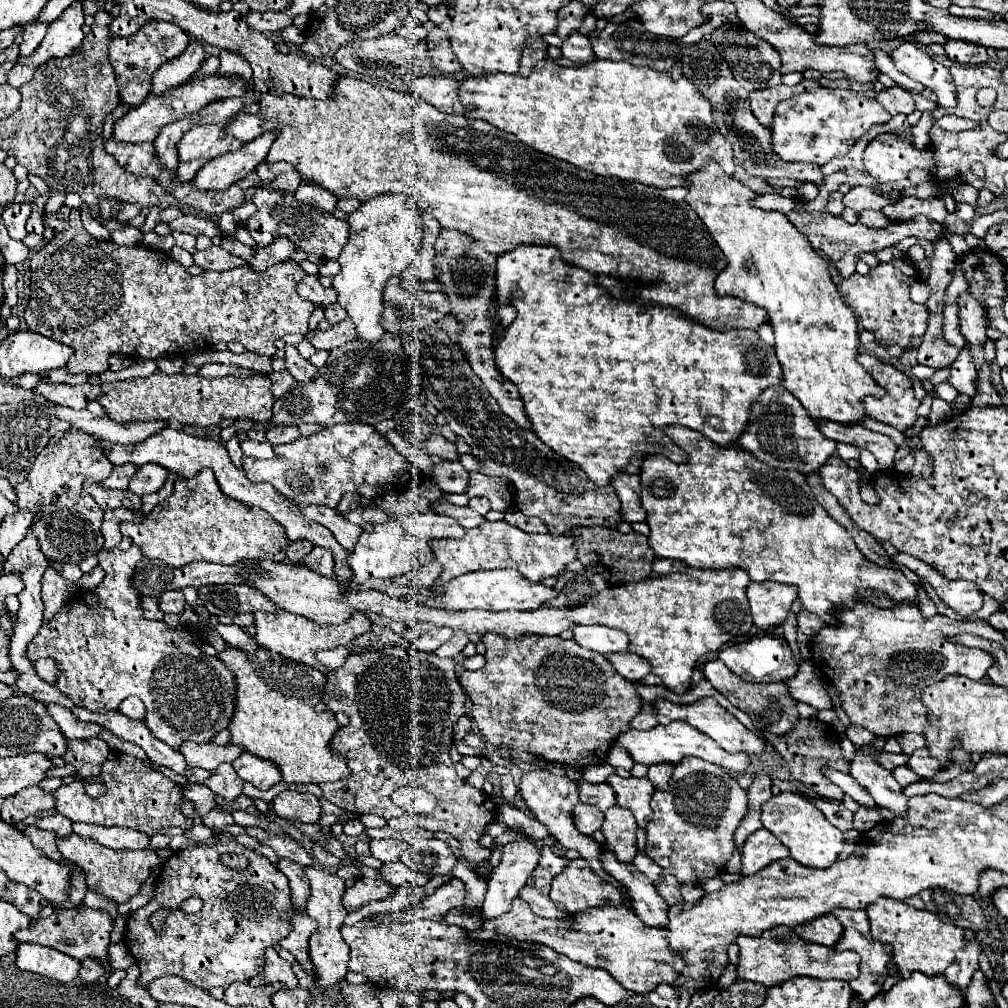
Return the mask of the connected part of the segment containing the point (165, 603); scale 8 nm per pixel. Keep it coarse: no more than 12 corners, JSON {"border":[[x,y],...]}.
{"border":[[180,590],[160,596],[162,612],[182,614],[186,600]]}

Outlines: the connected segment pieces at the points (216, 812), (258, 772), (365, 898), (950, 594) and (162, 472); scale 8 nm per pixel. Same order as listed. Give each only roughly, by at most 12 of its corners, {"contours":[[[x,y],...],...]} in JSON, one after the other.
{"contours":[[[216,804],[204,818],[208,828],[220,834],[234,824],[232,814],[222,812]],[[250,752],[232,762],[260,790],[282,780],[280,768]],[[358,878],[344,892],[344,908],[352,912],[372,900],[382,900],[394,886]],[[898,552],[892,560],[910,568],[936,590],[940,600],[970,618],[984,594],[974,582],[948,582],[928,564]],[[144,464],[130,478],[136,496],[158,492],[166,468]]]}

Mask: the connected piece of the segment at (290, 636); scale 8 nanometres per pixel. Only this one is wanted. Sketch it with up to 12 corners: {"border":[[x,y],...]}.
{"border":[[256,612],[256,644],[324,672],[318,650],[372,630],[364,614],[318,624]]}

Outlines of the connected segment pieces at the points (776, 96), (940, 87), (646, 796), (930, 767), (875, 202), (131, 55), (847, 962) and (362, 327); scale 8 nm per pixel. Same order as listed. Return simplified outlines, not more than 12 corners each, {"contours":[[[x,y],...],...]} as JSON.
{"contours":[[[790,88],[750,92],[750,106],[758,122],[772,128],[776,106],[792,94]],[[902,40],[892,62],[934,90],[942,108],[958,98],[952,76],[920,42]],[[608,778],[618,806],[630,810],[638,828],[652,816],[654,786],[648,778]],[[918,748],[906,764],[912,772],[932,778],[938,760],[928,748]],[[866,186],[844,196],[844,206],[854,212],[882,210],[896,201]],[[170,22],[110,42],[122,102],[144,102],[154,70],[190,38]],[[786,926],[738,936],[738,978],[766,988],[794,976],[858,978],[856,952]],[[408,196],[348,218],[332,278],[360,342],[376,344],[384,290],[422,244]]]}

